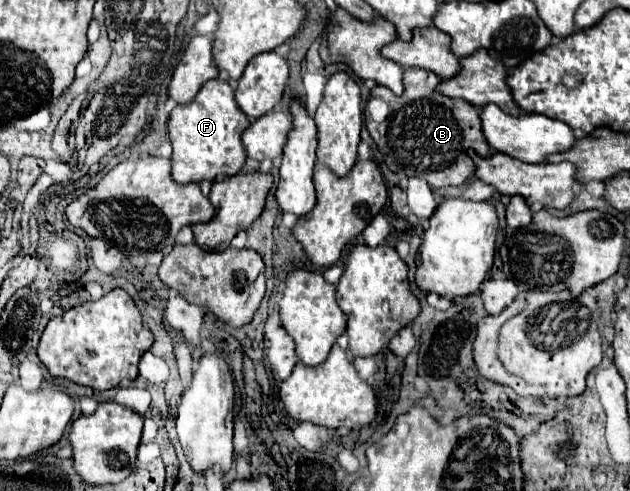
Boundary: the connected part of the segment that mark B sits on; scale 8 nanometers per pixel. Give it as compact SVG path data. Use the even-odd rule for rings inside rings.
M408 68L404 72L406 90L402 96L396 96L384 86L376 86L370 96L382 98L386 104L386 118L380 122L374 120L370 116L370 106L366 106L366 128L378 144L390 170L402 172L410 178L422 178L432 188L462 186L466 180L476 176L476 164L466 150L474 150L478 156L488 158L492 156L492 148L484 142L484 134L480 130L480 110L464 100L454 100L440 94L436 90L438 82L440 76L434 76L432 72Z

